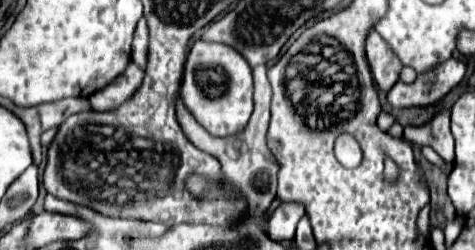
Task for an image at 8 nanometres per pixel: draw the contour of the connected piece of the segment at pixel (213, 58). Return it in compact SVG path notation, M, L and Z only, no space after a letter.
M197 40L185 62L181 102L211 136L241 132L253 112L253 76L249 62L227 44Z

